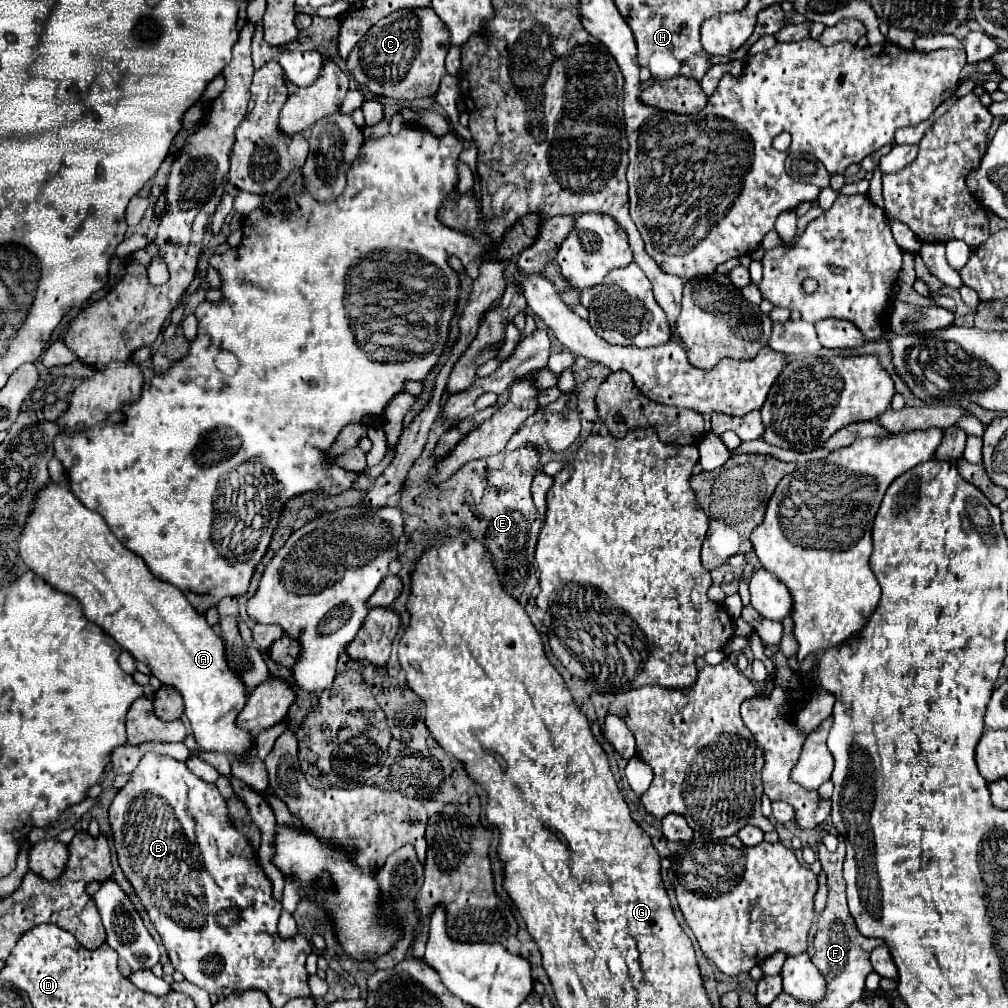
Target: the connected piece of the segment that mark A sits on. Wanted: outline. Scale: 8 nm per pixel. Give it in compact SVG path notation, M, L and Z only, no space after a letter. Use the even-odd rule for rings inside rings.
M67 482L49 484L45 490L41 490L41 496L37 496L33 514L29 514L29 526L25 526L25 534L19 542L19 556L55 590L79 600L85 618L101 626L113 640L117 640L121 648L129 650L135 660L145 662L151 674L161 680L161 684L171 684L181 692L185 700L185 716L189 718L193 736L203 750L225 752L229 756L251 752L251 734L235 726L235 718L245 706L247 690L229 670L225 662L225 646L219 634L205 622L201 614L197 614L179 588L155 578L143 558L127 550L113 536L105 520L97 512L87 510L71 494Z

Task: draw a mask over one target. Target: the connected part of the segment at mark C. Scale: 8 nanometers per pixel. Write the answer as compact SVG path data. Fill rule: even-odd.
M415 8L415 10L397 10L387 18L379 20L369 32L355 44L351 54L347 56L347 72L355 78L361 90L367 90L375 96L413 102L415 98L433 96L439 88L441 76L445 76L445 56L449 50L449 32L445 24L433 14L433 8Z

